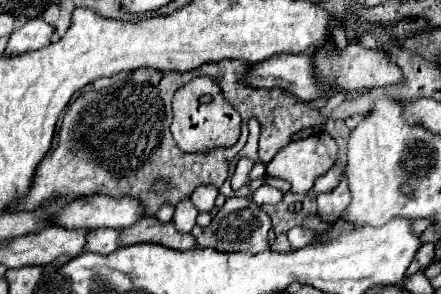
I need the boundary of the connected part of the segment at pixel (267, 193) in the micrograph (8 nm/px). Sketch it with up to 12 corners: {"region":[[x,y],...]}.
{"region":[[261,186],[253,200],[263,204],[279,204],[283,192]]}

